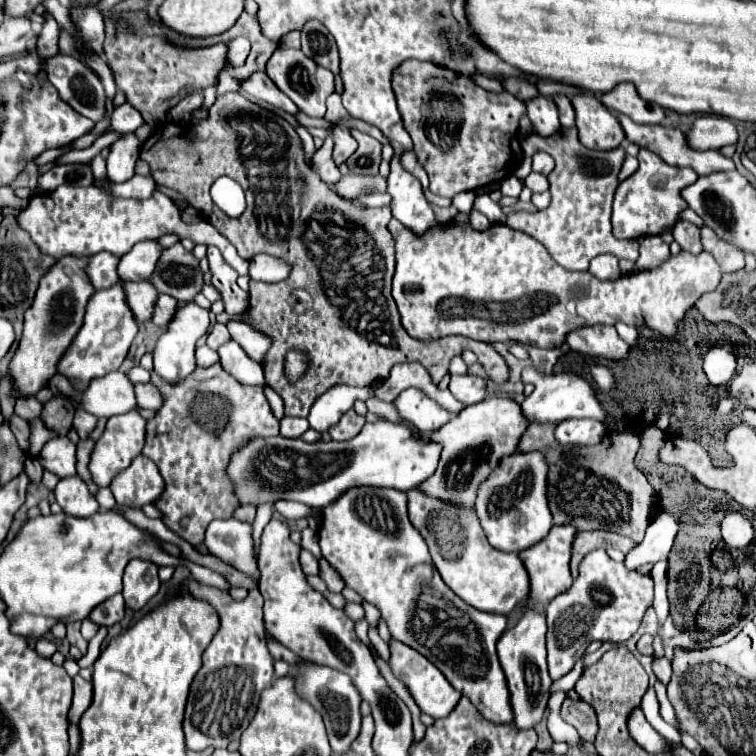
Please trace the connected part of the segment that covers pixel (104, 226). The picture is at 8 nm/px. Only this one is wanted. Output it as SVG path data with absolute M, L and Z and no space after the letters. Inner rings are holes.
M60 185L54 191L38 193L30 197L28 205L16 215L18 225L30 235L40 253L54 257L56 261L74 255L74 257L92 257L100 251L108 251L116 257L122 257L140 241L158 239L162 235L178 235L180 239L190 237L196 245L216 245L222 251L222 257L232 265L240 275L248 273L248 261L238 257L236 249L212 227L206 220L195 224L186 224L180 219L178 207L164 193L156 191L150 199L112 199L98 187L74 187Z

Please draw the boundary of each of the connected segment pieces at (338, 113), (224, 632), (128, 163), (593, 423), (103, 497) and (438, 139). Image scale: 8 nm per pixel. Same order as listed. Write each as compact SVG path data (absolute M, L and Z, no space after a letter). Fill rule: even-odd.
M332 93L332 95L328 97L328 111L326 111L326 117L324 117L324 119L330 121L330 123L346 125L346 127L356 127L356 129L360 129L360 131L364 131L364 133L368 133L368 135L380 139L380 141L386 143L386 145L390 143L374 125L368 125L366 121L360 121L360 119L352 119L352 115L344 109L344 105L342 105L338 93Z
M188 579L186 589L192 593L192 597L210 603L220 617L220 629L202 653L202 669L196 673L190 685L184 715L186 749L204 751L206 747L214 745L214 737L206 733L242 733L250 725L262 691L274 681L274 659L268 653L264 639L264 599L257 587L242 601L232 599L228 591L220 591L196 579Z
M126 133L120 141L110 147L110 155L106 159L108 177L114 183L124 183L134 177L134 163L138 161L142 143L134 133Z
M568 419L556 427L554 437L556 441L560 441L560 445L588 447L588 445L598 445L604 433L606 427L602 427L602 423L596 419Z
M104 487L104 489L98 491L96 501L100 503L100 509L112 509L112 507L116 505L116 501L114 501L114 497L112 497L112 491L110 491L108 487Z
M406 59L400 63L400 67L394 69L392 89L398 101L398 111L414 141L414 151L418 155L418 161L422 163L422 167L430 177L430 191L434 195L452 199L456 193L462 191L484 189L486 185L502 181L520 167L522 147L518 137L518 121L526 111L526 105L514 95L484 91L470 77L458 75L450 69L418 59Z

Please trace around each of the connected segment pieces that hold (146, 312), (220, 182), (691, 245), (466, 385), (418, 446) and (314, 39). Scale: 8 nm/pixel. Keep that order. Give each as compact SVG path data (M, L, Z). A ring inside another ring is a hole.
M140 281L140 283L124 283L124 293L126 293L126 303L132 309L136 321L148 321L154 311L154 301L158 297L156 289L152 287L150 281Z
M220 177L214 181L212 189L210 189L212 201L228 215L228 217L240 217L242 211L246 209L246 201L244 201L244 191L242 187L230 179L230 177Z
M454 217L436 223L424 235L414 235L406 225L390 219L388 231L396 241L392 297L404 329L418 341L464 333L464 337L484 343L516 341L556 349L566 343L566 335L574 329L602 323L616 325L618 321L632 327L646 325L664 337L674 337L686 311L704 293L718 287L722 273L744 269L744 253L740 249L724 245L706 225L702 227L700 243L700 229L688 221L678 221L672 231L674 241L684 249L680 255L670 257L660 269L638 271L618 281L600 281L588 271L568 271L556 265L534 237L500 223L490 225L486 231L476 231L470 223L462 225Z
M451 375L448 388L456 399L460 399L466 405L472 405L484 399L486 381L472 375Z
M378 421L378 423L366 423L364 429L358 433L358 437L350 441L318 441L318 443L306 443L302 439L288 439L282 435L276 437L252 437L248 445L240 447L232 453L230 463L226 467L226 475L234 485L234 495L240 501L240 505L262 505L262 503L276 503L276 501L298 501L312 509L324 509L332 505L340 493L352 487L392 487L400 491L414 489L422 481L426 481L438 465L440 457L440 445L432 445L428 441L420 441L412 437L412 431L402 423L392 421Z
M316 19L308 21L302 29L302 51L312 57L318 65L330 69L334 75L338 73L338 47L332 33Z

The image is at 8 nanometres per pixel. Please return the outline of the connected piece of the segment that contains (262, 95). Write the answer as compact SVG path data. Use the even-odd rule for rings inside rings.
M254 73L248 81L242 83L242 89L262 101L268 101L268 103L292 113L292 115L298 113L298 107L294 103L290 103L284 97L284 93L280 93L280 89L276 89L276 85L272 85L272 81L268 81L266 73Z

